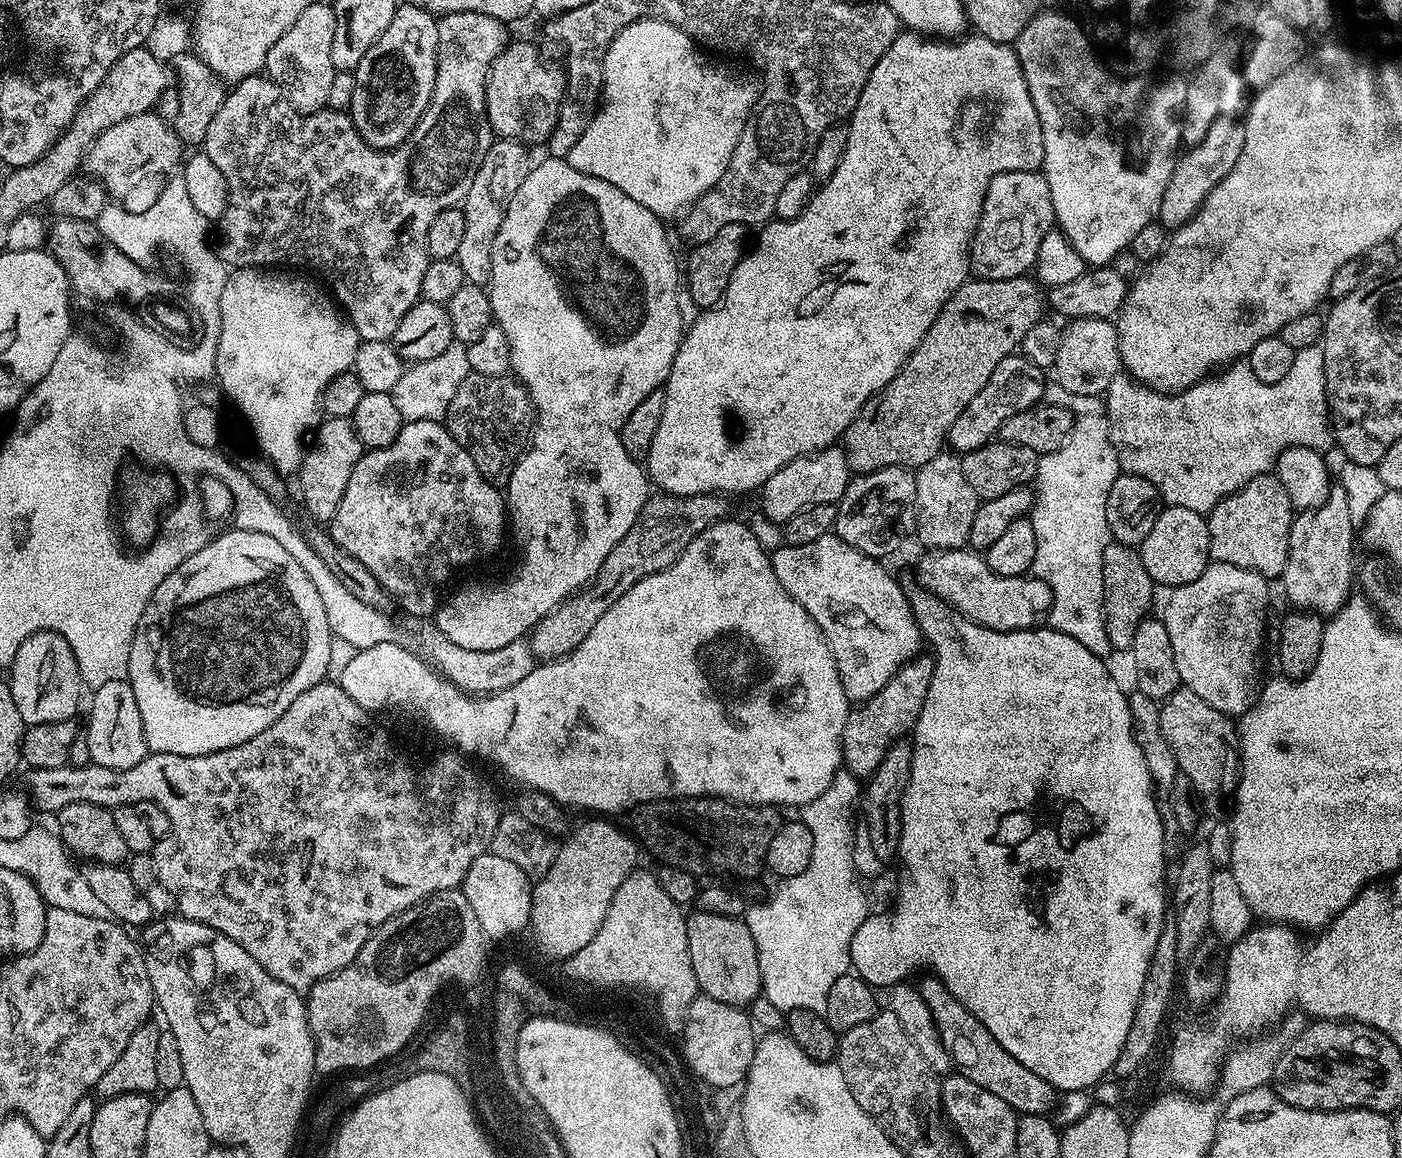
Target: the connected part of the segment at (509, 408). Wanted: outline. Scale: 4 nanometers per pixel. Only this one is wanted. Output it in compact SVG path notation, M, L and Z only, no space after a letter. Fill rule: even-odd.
M469 371L462 386L458 386L454 399L450 401L443 423L448 433L467 450L470 458L474 458L478 470L487 480L504 482L512 475L516 463L526 451L526 445L534 431L534 409L527 388L511 375L487 376Z

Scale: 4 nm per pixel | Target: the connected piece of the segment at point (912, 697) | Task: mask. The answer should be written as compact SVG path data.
M931 655L916 656L909 664L898 669L894 678L878 690L869 700L863 701L857 710L849 711L846 730L842 736L844 746L843 767L857 778L871 777L876 767L886 758L890 746L897 740L903 740L915 729L930 690L934 674L935 659Z

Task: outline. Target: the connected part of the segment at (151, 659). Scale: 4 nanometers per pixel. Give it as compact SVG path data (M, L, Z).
M233 527L232 532L224 532L221 536L209 539L197 552L190 554L178 570L174 570L154 590L146 610L142 614L142 622L138 622L138 630L134 634L134 642L130 650L130 666L128 667L127 682L134 690L134 702L138 702L138 714L142 714L144 737L148 743L149 752L169 752L170 754L186 754L201 756L218 750L226 750L230 746L238 746L254 734L262 734L266 726L274 726L278 718L298 698L298 694L306 694L318 683L320 676L320 624L327 625L328 619L324 607L320 604L318 590L314 590L314 582L306 578L306 570L286 554L286 549L279 542L274 542L266 534L258 534L250 530Z

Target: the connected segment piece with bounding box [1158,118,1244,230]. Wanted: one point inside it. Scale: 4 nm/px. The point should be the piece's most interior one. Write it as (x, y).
(1206, 163)

